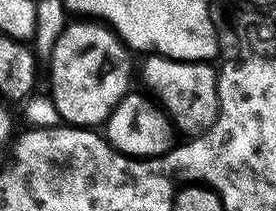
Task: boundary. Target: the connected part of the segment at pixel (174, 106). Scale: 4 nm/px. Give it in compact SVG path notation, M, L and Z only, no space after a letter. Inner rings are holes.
M148 54L144 65L139 65L138 76L144 79L147 91L158 101L159 107L168 113L168 119L172 121L177 133L185 132L185 137L199 136L206 131L216 120L220 107L218 106L218 86L216 85L217 69L211 63L199 60L171 60L168 56Z

